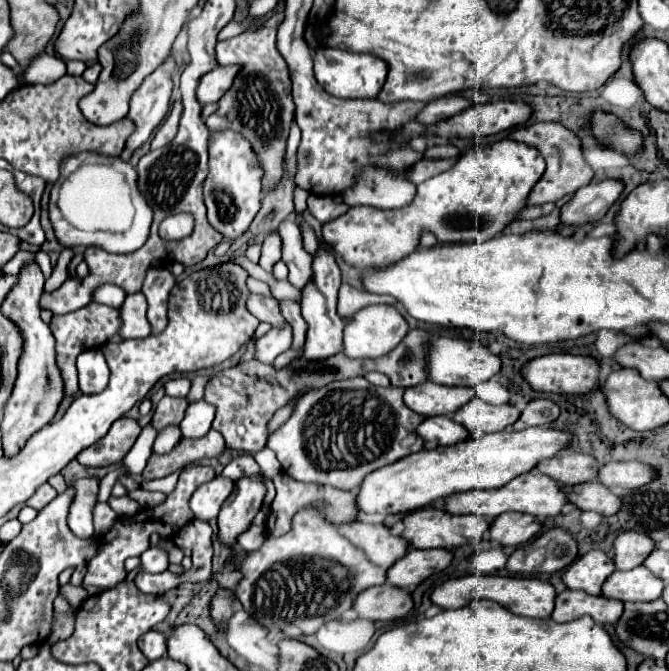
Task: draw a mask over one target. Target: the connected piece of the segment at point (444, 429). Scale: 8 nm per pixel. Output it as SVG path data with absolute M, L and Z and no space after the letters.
M427 417L419 427L417 433L427 441L427 443L437 443L437 445L455 445L463 439L469 437L469 431L463 429L463 425L455 423L449 417Z

